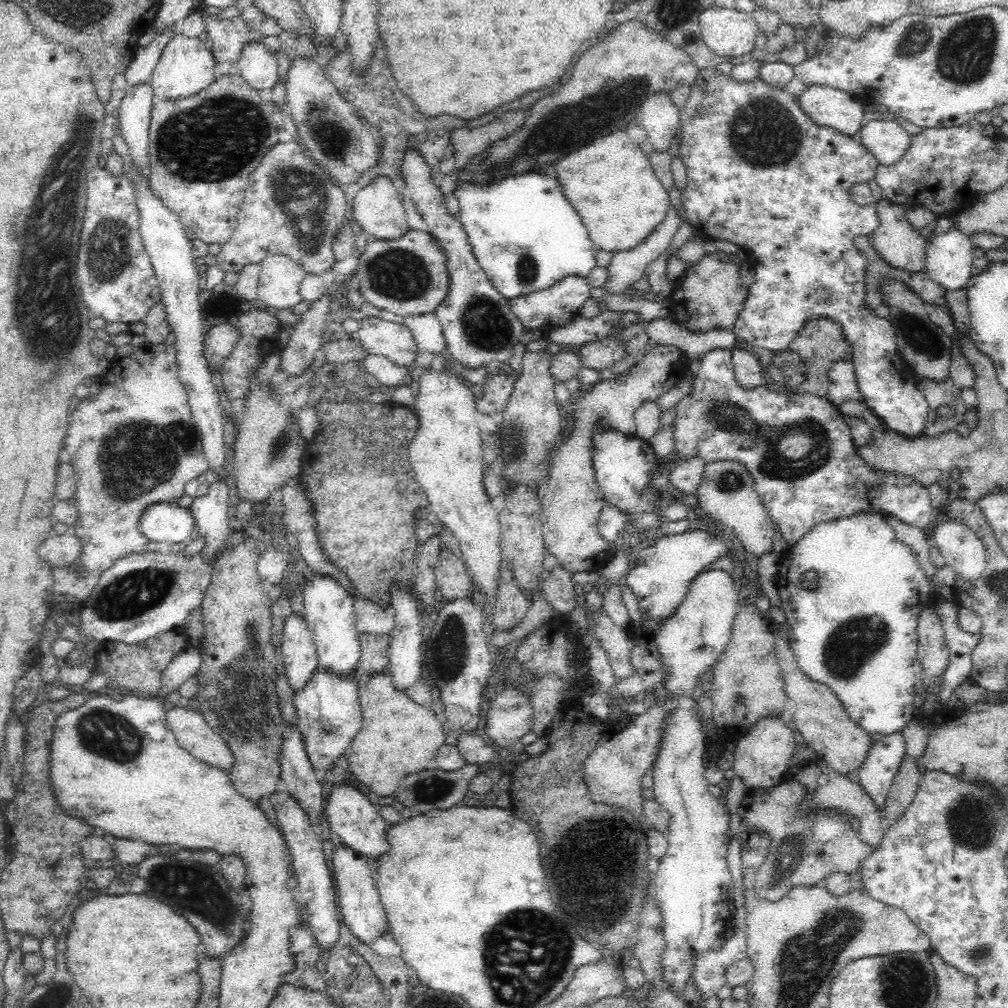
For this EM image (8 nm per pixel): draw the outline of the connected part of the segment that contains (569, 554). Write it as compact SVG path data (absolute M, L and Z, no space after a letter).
M653 344L647 352L639 359L630 370L622 374L615 375L614 378L607 379L582 391L580 397L575 402L569 402L566 406L568 411L572 412L573 418L570 418L572 431L567 440L558 443L556 447L556 458L549 468L549 476L545 481L545 488L542 490L541 498L541 516L540 523L543 527L543 543L546 551L556 557L560 567L575 572L592 572L603 566L607 559L614 554L614 546L606 543L598 529L598 520L601 511L605 508L607 502L603 493L600 491L592 465L593 460L593 440L594 432L602 428L611 428L620 434L634 435L635 416L634 411L646 401L656 401L662 394L679 382L679 379L685 375L689 368L687 357L674 345Z

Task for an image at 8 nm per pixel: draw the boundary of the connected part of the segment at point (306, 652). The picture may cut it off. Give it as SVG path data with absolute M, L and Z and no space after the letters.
M292 613L283 626L281 648L285 677L292 690L304 688L319 668L313 636L300 614Z

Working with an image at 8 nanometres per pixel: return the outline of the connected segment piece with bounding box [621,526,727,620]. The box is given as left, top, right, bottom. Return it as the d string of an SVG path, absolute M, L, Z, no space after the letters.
M694 526L683 534L664 535L638 552L634 568L627 572L621 584L628 585L643 614L664 620L684 601L694 578L726 552L727 546L713 529L703 531Z

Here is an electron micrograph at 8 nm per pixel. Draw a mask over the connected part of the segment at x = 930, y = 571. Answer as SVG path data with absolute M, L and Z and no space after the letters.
M886 517L885 522L892 526L897 540L912 549L920 568L925 572L927 579L931 582L937 572L937 568L930 561L929 548L932 545L930 537L926 537L923 530L911 528L909 525L903 525L898 519L894 519L894 517Z

